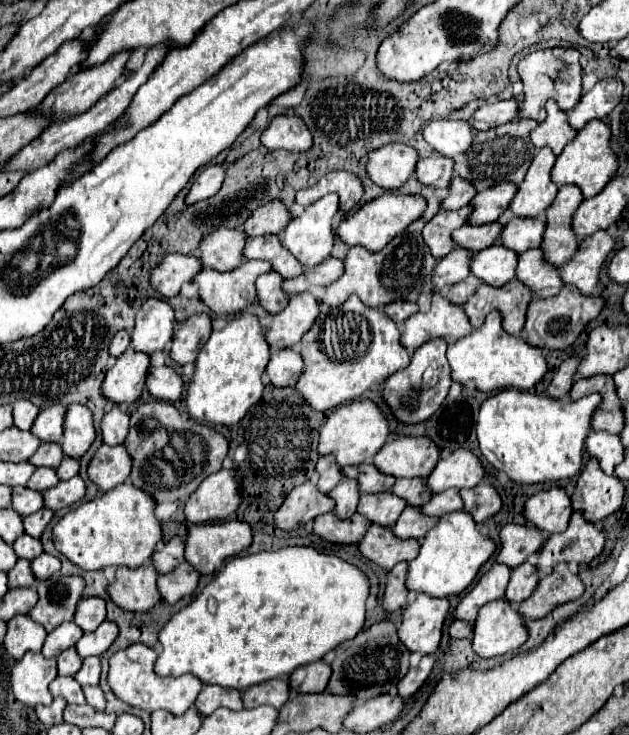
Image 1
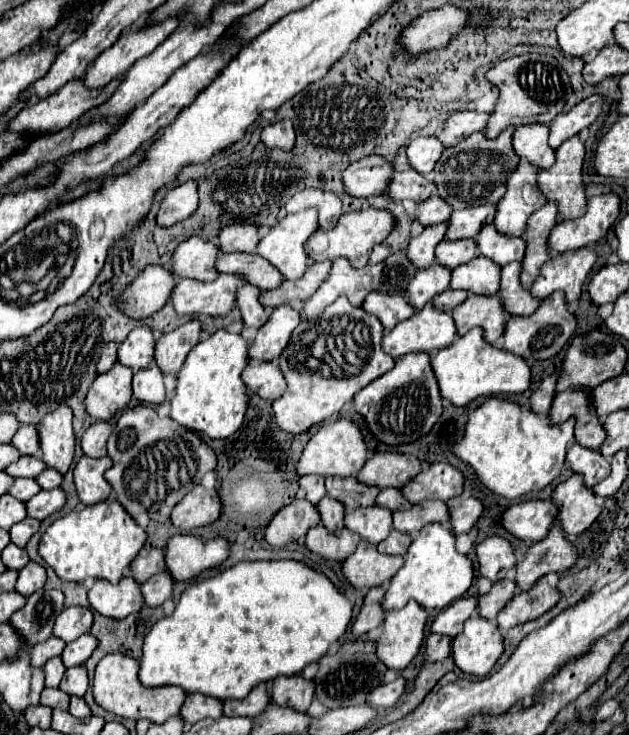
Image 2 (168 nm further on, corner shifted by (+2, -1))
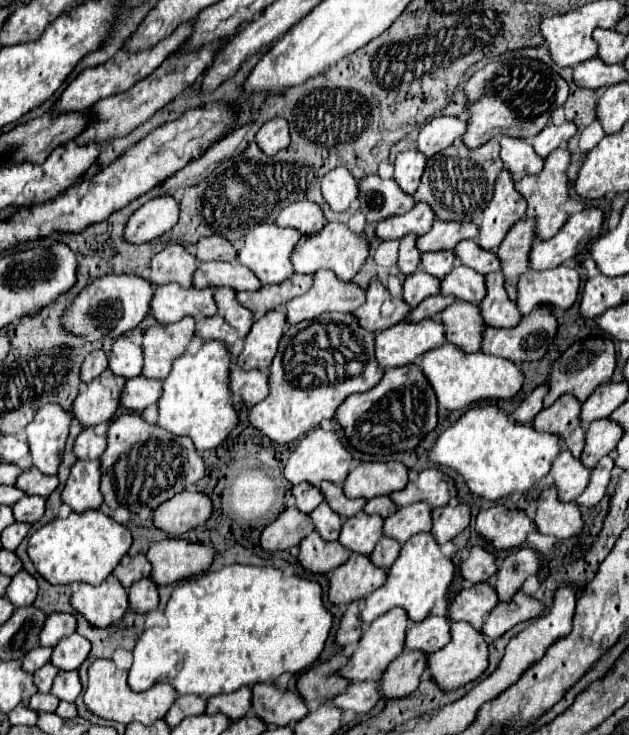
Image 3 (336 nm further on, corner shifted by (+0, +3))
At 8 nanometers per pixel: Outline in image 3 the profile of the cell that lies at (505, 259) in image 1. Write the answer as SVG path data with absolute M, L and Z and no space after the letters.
M456 264L452 272L442 280L440 294L452 294L466 302L480 304L484 300L484 278L482 274L476 274L476 270L468 270L468 266Z

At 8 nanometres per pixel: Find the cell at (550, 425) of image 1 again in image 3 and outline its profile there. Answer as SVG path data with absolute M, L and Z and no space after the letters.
M488 404L470 408L456 424L444 430L430 452L430 460L454 468L464 476L470 492L488 500L498 500L512 492L526 492L540 482L548 474L552 458L560 454L560 444L558 434L538 432L530 424L516 422L498 406Z

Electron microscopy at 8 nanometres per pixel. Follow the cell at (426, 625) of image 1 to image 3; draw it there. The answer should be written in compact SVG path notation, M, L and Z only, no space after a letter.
M400 608L390 610L388 614L376 618L376 622L372 622L364 630L358 648L354 650L348 664L340 670L340 674L348 680L380 680L380 674L384 674L384 670L392 664L392 660L404 650L404 632L408 630L408 624L410 624L408 616Z

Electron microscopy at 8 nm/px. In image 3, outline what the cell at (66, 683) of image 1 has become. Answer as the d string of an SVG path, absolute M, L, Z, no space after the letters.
M36 692L34 696L32 696L32 700L30 700L30 704L28 704L28 708L32 708L32 710L38 710L38 712L54 712L56 710L56 706L58 706L58 698L54 696L54 694L40 694L40 692Z

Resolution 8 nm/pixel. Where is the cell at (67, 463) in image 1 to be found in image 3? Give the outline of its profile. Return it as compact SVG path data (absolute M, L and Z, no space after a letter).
M36 466L24 470L18 480L16 480L16 486L22 488L26 494L38 494L38 496L44 496L48 498L52 494L52 490L58 486L58 476L46 476L46 474L40 474L40 470L36 470Z

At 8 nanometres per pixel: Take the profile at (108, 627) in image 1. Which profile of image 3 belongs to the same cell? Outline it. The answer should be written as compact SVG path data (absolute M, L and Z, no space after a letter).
M72 634L70 638L64 638L54 646L50 662L60 670L76 670L86 660L88 652L90 642L80 634Z

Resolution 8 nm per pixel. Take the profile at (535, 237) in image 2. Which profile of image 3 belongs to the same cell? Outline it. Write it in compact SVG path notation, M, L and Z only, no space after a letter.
M524 218L516 222L498 248L502 260L502 272L506 278L506 290L512 300L516 300L516 282L524 270L530 268L528 254L536 240L536 218Z

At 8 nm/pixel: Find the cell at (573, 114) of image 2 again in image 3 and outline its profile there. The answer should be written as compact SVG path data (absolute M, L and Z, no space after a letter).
M566 120L564 124L556 126L556 124L548 124L534 140L532 140L532 146L536 150L538 156L546 158L552 150L556 150L558 146L564 146L568 144L568 140L576 134L576 124L572 120Z

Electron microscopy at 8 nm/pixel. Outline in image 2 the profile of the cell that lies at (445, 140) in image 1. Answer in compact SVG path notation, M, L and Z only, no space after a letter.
M434 136L414 138L406 148L406 158L410 168L420 174L430 174L440 154L442 154L442 146L438 146L438 140Z

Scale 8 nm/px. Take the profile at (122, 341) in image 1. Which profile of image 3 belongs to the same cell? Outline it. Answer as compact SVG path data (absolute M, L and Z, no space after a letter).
M94 350L84 360L84 364L80 368L80 376L82 376L84 382L90 382L90 380L98 378L106 368L108 368L108 356L106 356L106 352L104 350Z

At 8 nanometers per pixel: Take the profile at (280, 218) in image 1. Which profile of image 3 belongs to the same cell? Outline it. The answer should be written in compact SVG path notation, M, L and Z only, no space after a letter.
M214 234L214 236L200 238L198 240L196 256L198 256L200 262L208 262L208 260L228 260L228 262L236 262L236 248L224 236L216 236Z

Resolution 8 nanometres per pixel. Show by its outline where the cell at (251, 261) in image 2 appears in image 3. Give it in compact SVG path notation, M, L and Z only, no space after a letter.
M202 262L194 274L194 288L230 286L234 290L260 290L264 284L246 268L232 262Z

